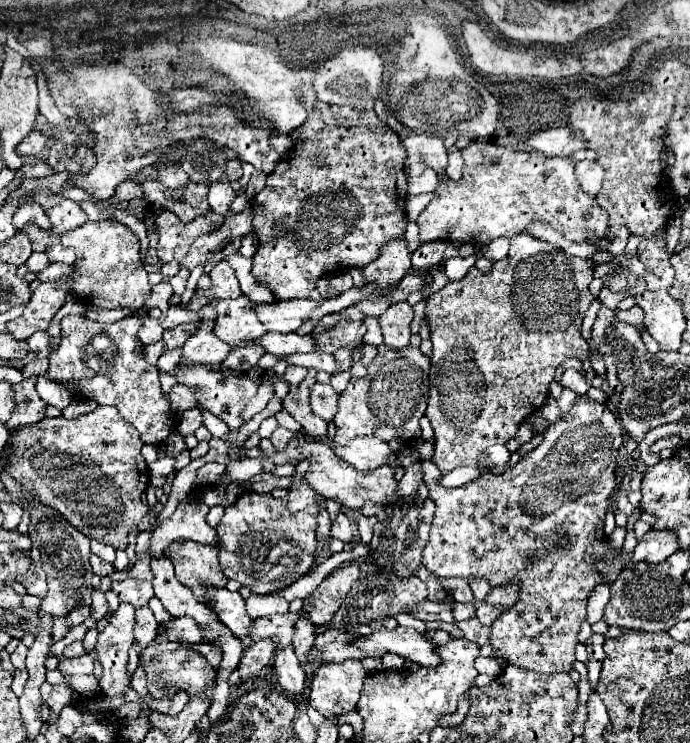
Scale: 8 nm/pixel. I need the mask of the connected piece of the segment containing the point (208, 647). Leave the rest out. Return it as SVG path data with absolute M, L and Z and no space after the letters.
M179 642L179 644L187 646L187 648L193 648L193 650L201 650L201 654L207 658L207 662L215 668L221 662L221 648L215 646L215 644L187 644L187 642Z

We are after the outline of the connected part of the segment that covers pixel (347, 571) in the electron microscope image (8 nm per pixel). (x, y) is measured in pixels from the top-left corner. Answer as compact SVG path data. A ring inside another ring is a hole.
M357 562L343 564L335 572L331 572L313 592L311 606L305 606L309 610L309 620L315 626L329 622L323 618L321 610L329 610L329 612L335 610L337 612L339 606L345 602L345 596L357 578L359 578L359 564Z

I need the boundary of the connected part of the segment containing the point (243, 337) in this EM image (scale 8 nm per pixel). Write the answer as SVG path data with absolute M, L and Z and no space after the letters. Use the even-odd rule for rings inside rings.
M239 296L237 300L219 300L215 334L223 342L229 346L245 346L265 332L267 328L257 320L247 296Z

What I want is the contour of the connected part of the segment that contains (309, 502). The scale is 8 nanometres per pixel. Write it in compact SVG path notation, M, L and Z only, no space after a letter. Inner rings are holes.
M303 460L297 464L297 472L293 474L293 486L289 488L289 510L299 512L305 510L307 506L313 506L317 502L317 492L311 488L307 482L307 470L309 470L309 460Z

